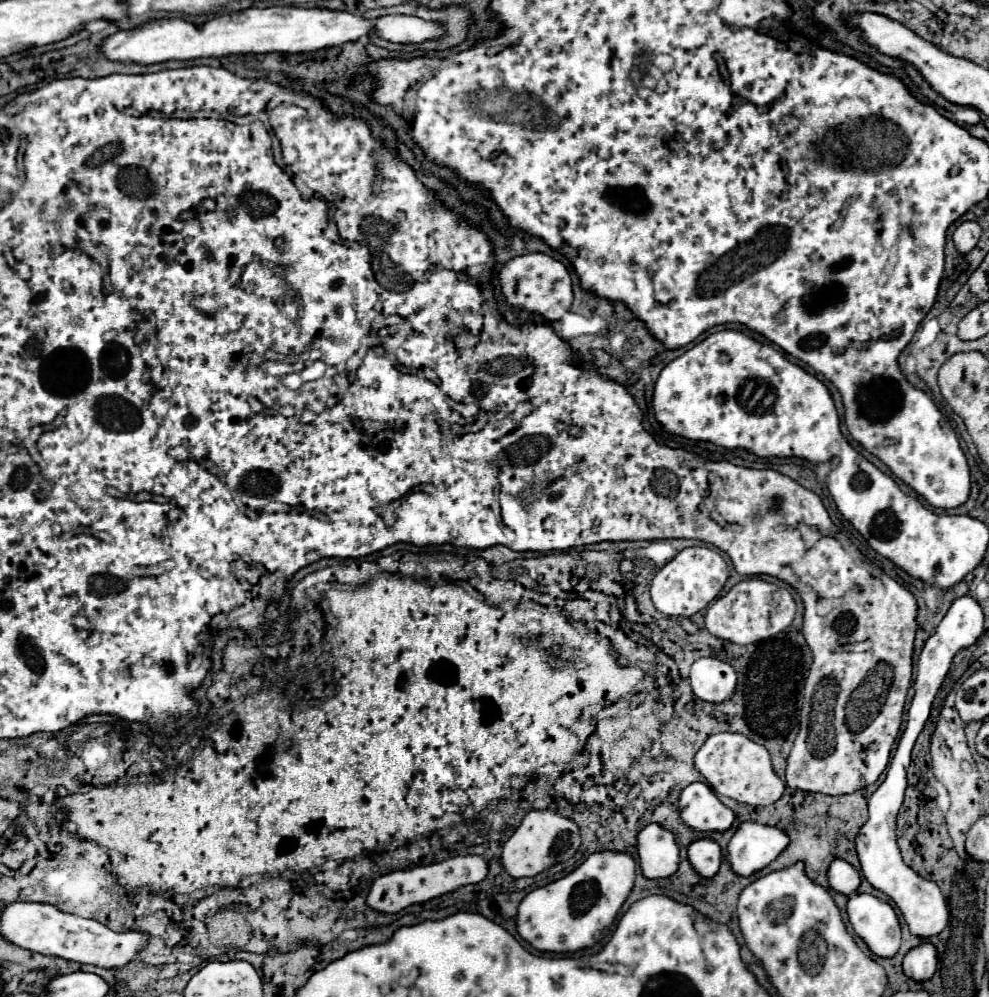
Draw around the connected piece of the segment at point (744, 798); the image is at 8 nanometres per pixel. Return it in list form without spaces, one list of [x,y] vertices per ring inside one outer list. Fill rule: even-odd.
[[[715,733],[695,755],[697,771],[719,793],[747,805],[771,805],[783,795],[783,781],[775,775],[770,754],[763,745],[741,733]],[[741,747],[741,751],[739,751]],[[743,755],[743,757],[741,757]]]

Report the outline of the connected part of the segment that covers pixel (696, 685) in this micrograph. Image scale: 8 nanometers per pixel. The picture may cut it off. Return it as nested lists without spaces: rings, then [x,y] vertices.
[[[701,657],[691,665],[691,687],[693,693],[701,701],[725,701],[733,695],[737,675],[735,669],[717,659],[717,657]]]

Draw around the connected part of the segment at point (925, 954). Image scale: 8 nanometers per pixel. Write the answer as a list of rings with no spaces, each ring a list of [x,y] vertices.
[[[931,943],[913,947],[903,959],[903,971],[915,981],[927,981],[937,971],[937,949]]]

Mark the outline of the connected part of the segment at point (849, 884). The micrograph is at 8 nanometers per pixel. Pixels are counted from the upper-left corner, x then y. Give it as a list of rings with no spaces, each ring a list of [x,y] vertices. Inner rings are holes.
[[[835,859],[829,869],[829,885],[831,889],[843,893],[843,895],[853,895],[861,883],[861,877],[857,869],[847,863],[845,859]]]

